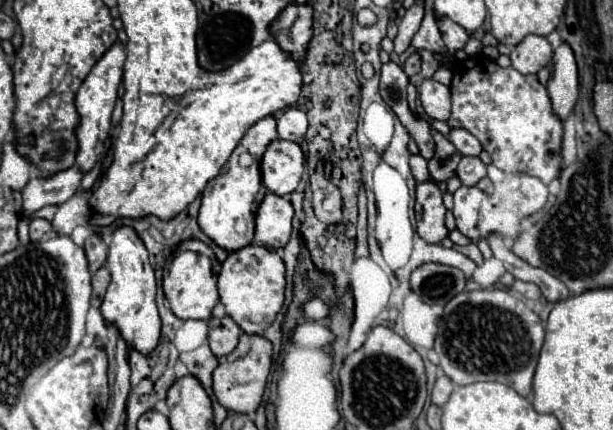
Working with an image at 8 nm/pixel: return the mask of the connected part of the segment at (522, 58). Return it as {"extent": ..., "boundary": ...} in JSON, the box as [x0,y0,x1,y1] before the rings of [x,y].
{"extent":[510,34,552,74],"boundary":[[[530,34],[512,48],[510,60],[520,74],[536,74],[552,60],[552,46],[544,36]]]}

